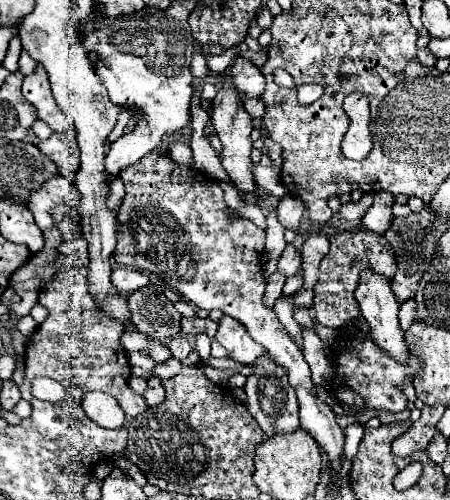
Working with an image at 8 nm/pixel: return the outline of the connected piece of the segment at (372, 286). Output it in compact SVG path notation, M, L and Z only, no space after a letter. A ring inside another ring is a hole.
M366 267L366 271L362 271L362 279L358 281L358 289L354 293L358 307L364 315L364 319L370 323L370 333L372 339L396 361L404 363L406 361L406 341L404 341L404 331L398 323L398 311L400 311L400 303L398 299L394 299L394 291L390 287L390 279L382 279L382 275L374 275L374 271L370 271L370 267Z

